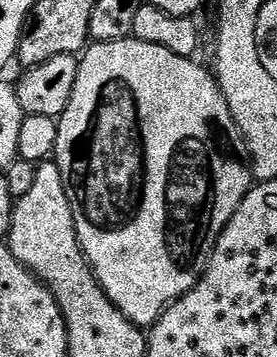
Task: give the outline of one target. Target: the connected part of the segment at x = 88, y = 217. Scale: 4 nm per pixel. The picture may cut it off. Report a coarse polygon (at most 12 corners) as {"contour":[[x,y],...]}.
{"contour":[[91,43],[52,160],[137,328],[256,183],[215,73]]}

